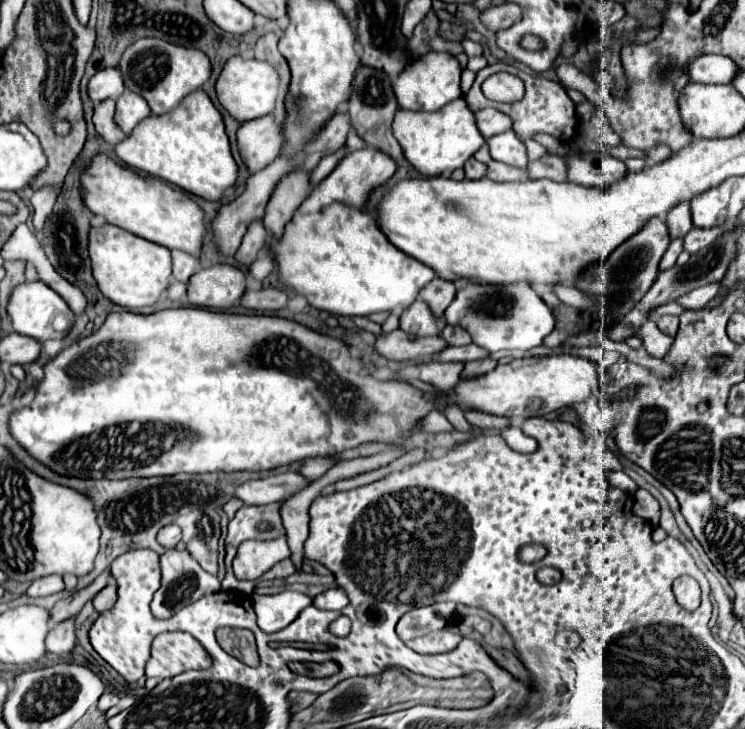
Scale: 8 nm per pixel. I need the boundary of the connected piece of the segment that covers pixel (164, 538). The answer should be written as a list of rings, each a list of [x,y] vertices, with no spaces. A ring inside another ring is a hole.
[[[168,524],[158,532],[158,540],[164,548],[174,548],[180,542],[180,538],[182,538],[182,532],[176,524]]]

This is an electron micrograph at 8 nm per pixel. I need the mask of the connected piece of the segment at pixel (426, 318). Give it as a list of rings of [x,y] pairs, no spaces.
[[[416,300],[412,308],[406,308],[400,316],[400,328],[412,336],[438,336],[440,334],[440,318],[430,310],[430,306],[422,300]]]

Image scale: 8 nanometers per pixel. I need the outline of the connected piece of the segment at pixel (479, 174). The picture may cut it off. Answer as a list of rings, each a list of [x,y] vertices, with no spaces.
[[[470,158],[466,164],[464,164],[464,170],[466,170],[466,178],[470,180],[480,180],[486,176],[486,164]]]

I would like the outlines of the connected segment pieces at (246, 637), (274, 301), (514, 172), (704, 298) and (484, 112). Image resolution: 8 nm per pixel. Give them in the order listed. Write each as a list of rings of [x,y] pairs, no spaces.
[[[220,628],[216,630],[216,640],[218,644],[238,658],[240,662],[248,666],[258,666],[258,652],[256,652],[256,642],[254,634],[250,630],[240,630],[240,628]]]
[[[266,288],[258,292],[248,290],[240,304],[250,310],[282,310],[288,306],[288,296],[278,288]]]
[[[490,162],[488,164],[488,178],[494,182],[518,182],[526,178],[526,170],[514,168],[514,166],[506,166],[502,162]]]
[[[710,282],[704,288],[696,288],[696,290],[681,296],[678,298],[678,302],[690,310],[700,310],[708,300],[712,300],[718,294],[718,290],[720,290],[720,282]]]
[[[496,108],[478,110],[476,112],[476,124],[478,124],[478,130],[484,138],[490,138],[494,134],[500,134],[500,132],[512,128],[512,120]]]

